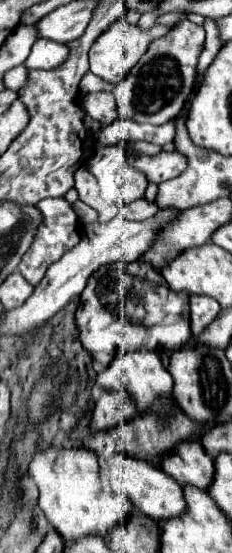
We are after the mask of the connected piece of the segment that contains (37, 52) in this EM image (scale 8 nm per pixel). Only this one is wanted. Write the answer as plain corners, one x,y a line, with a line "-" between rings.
41,38
33,44
29,58
25,60
25,66
29,70
53,70
57,66
61,66
61,62
65,62
67,58
67,50
63,44
57,44
53,40

